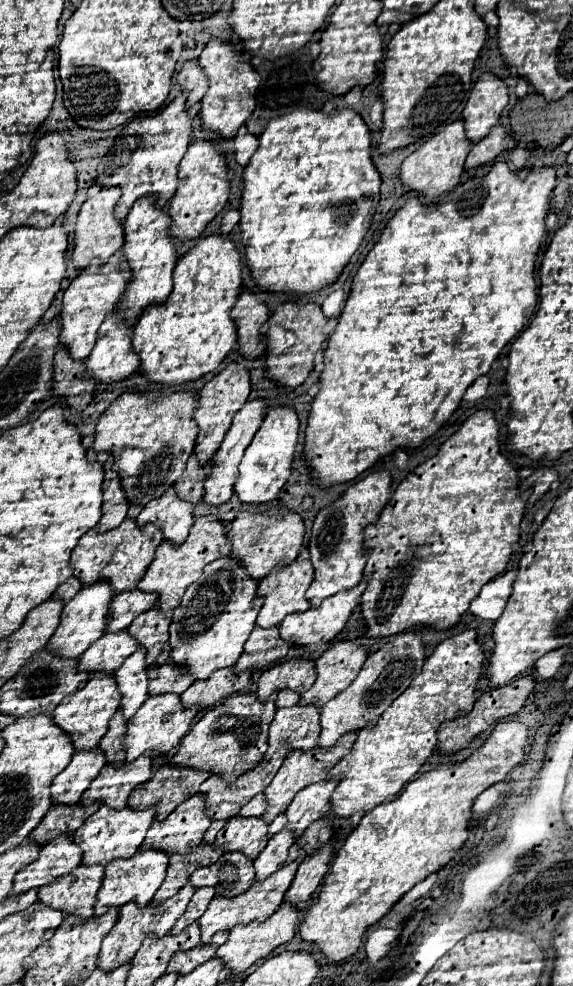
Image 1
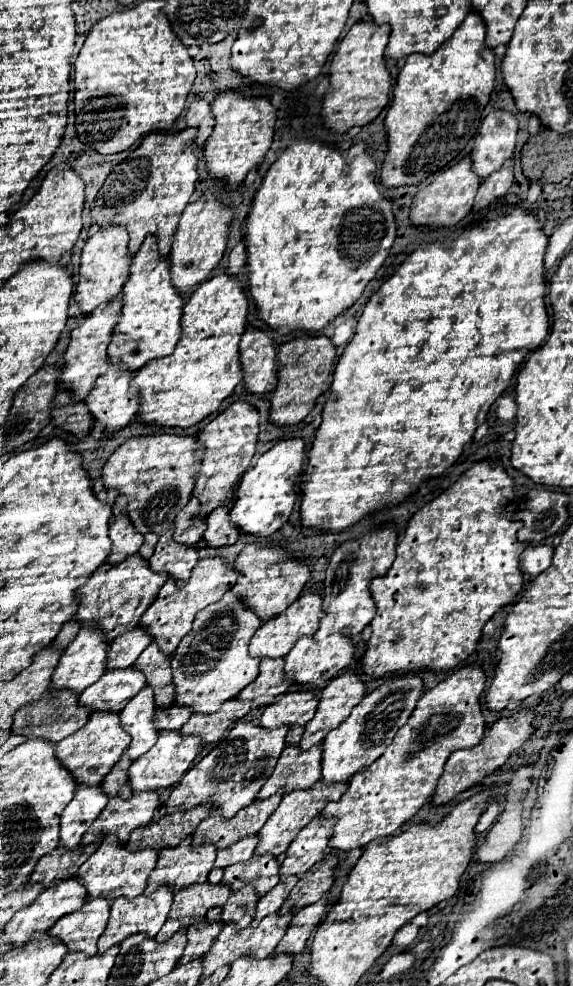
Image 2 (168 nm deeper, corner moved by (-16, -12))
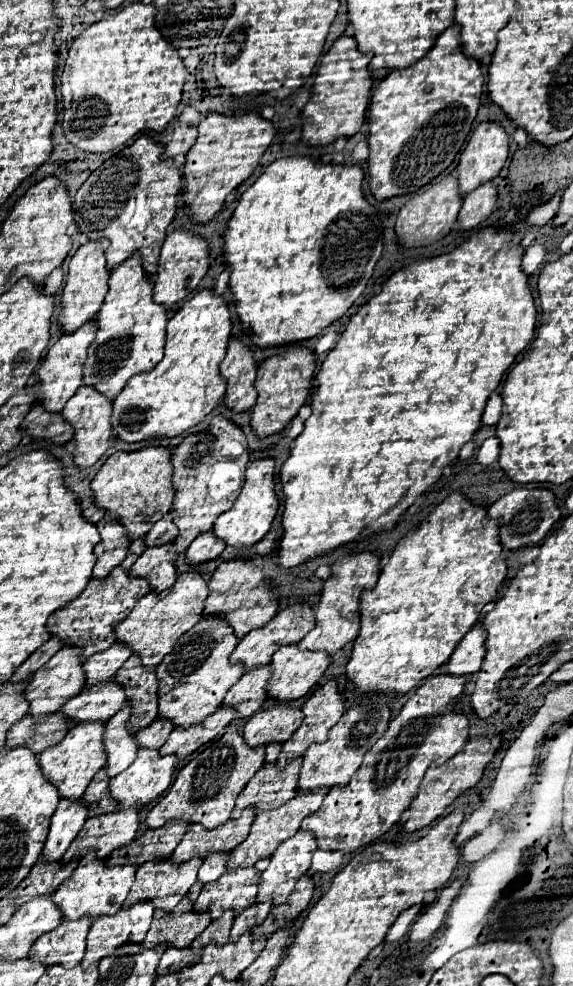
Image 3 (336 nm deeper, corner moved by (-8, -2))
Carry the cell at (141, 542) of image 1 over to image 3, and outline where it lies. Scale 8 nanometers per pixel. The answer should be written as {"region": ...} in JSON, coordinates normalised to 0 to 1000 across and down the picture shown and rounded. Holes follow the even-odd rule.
{"region":[[[209,574],[195,578],[195,582],[185,588],[157,588],[140,606],[112,615],[112,619],[101,619],[84,627],[80,637],[91,645],[105,647],[112,655],[136,655],[143,657],[140,667],[150,669],[168,661],[178,661],[199,653],[199,637],[209,633],[234,617],[234,613],[262,600],[258,590],[251,586],[227,586],[223,580],[216,580]]]}

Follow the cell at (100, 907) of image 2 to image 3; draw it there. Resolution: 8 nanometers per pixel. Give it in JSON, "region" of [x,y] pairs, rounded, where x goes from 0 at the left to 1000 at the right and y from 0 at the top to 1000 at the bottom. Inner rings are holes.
{"region":[[[140,931],[140,935],[108,935],[98,943],[91,943],[91,947],[77,947],[77,951],[63,953],[52,963],[52,972],[73,976],[77,980],[136,980],[147,972],[157,937],[157,931]]]}

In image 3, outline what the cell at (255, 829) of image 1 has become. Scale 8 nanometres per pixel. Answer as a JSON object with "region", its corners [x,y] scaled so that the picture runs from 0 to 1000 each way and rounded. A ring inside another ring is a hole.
{"region":[[[419,880],[412,884],[394,884],[384,892],[360,897],[339,915],[342,925],[366,925],[366,931],[377,933],[387,929],[387,923],[405,923],[415,929],[422,923],[447,915],[447,899],[454,886],[443,880]]]}

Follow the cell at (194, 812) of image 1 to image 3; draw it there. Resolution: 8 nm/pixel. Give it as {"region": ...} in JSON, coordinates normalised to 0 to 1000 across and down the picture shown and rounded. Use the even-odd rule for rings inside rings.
{"region":[[[335,870],[335,874],[321,874],[321,876],[304,876],[300,872],[279,872],[279,874],[255,874],[237,882],[237,892],[230,897],[230,903],[216,915],[216,921],[227,921],[241,915],[265,915],[269,921],[286,923],[286,925],[300,925],[307,921],[307,917],[321,911],[321,907],[328,907],[332,899],[342,895],[342,884],[353,878],[349,870]]]}

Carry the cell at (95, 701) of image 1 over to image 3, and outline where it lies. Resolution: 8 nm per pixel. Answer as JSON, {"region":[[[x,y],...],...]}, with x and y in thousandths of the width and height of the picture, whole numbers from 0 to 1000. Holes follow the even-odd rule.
{"region":[[[171,732],[133,734],[105,755],[91,757],[91,761],[77,761],[77,765],[66,767],[66,775],[80,791],[98,797],[108,809],[115,811],[143,809],[164,785],[175,779],[182,779],[182,759],[175,757],[175,744],[182,744],[182,734],[171,734]]]}

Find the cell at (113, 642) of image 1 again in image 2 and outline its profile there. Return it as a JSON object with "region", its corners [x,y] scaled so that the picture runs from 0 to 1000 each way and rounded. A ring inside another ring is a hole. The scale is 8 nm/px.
{"region":[[[234,675],[213,680],[185,680],[171,692],[140,704],[140,714],[168,722],[209,722],[244,698],[255,696],[251,682]]]}

